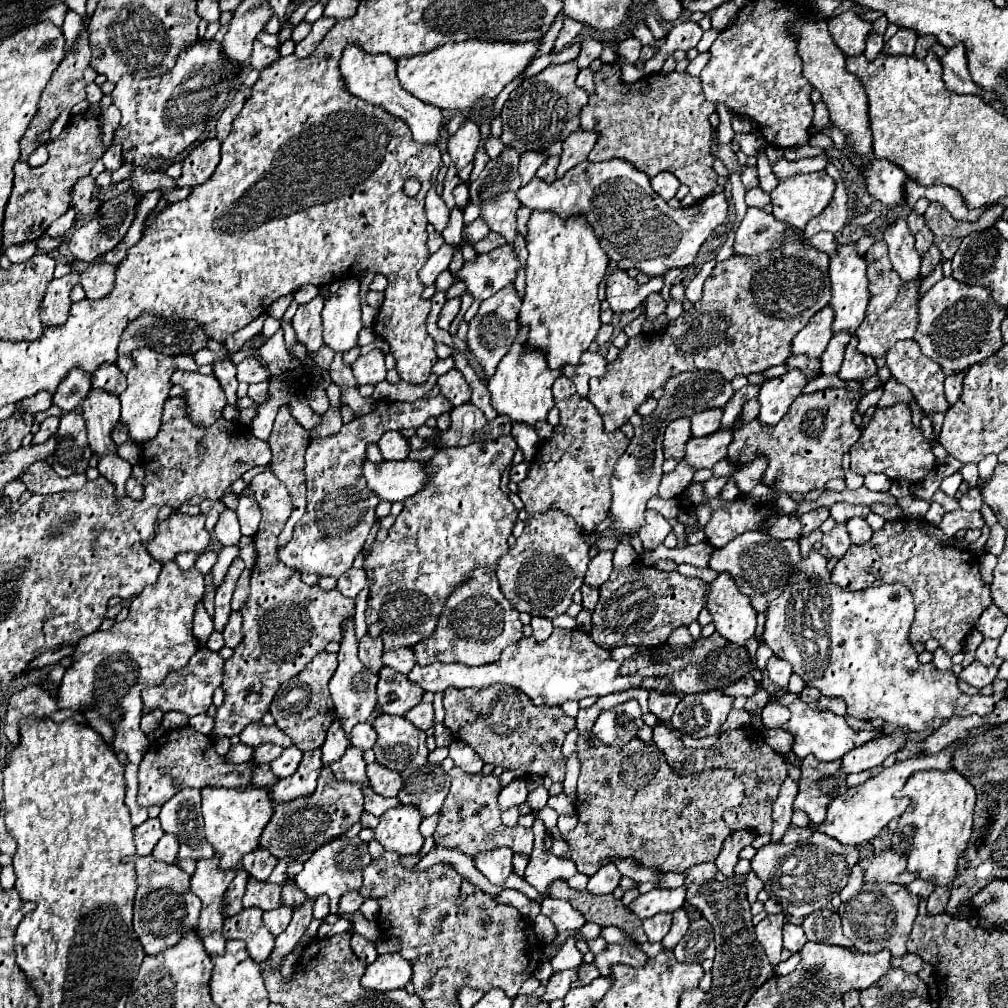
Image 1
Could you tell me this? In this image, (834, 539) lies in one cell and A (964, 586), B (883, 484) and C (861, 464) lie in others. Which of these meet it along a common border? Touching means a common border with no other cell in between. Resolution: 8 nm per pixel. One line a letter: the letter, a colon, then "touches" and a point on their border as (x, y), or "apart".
A: touches (844, 553)
B: apart
C: apart

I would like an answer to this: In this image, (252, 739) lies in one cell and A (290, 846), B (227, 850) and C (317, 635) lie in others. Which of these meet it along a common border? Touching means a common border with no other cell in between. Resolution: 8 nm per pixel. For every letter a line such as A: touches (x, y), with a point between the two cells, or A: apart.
A: apart
B: apart
C: touches (249, 724)

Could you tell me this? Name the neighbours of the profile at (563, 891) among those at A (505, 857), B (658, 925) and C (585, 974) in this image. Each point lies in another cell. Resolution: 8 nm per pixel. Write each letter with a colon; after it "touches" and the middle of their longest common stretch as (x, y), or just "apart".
A: apart
B: touches (644, 931)
C: apart

